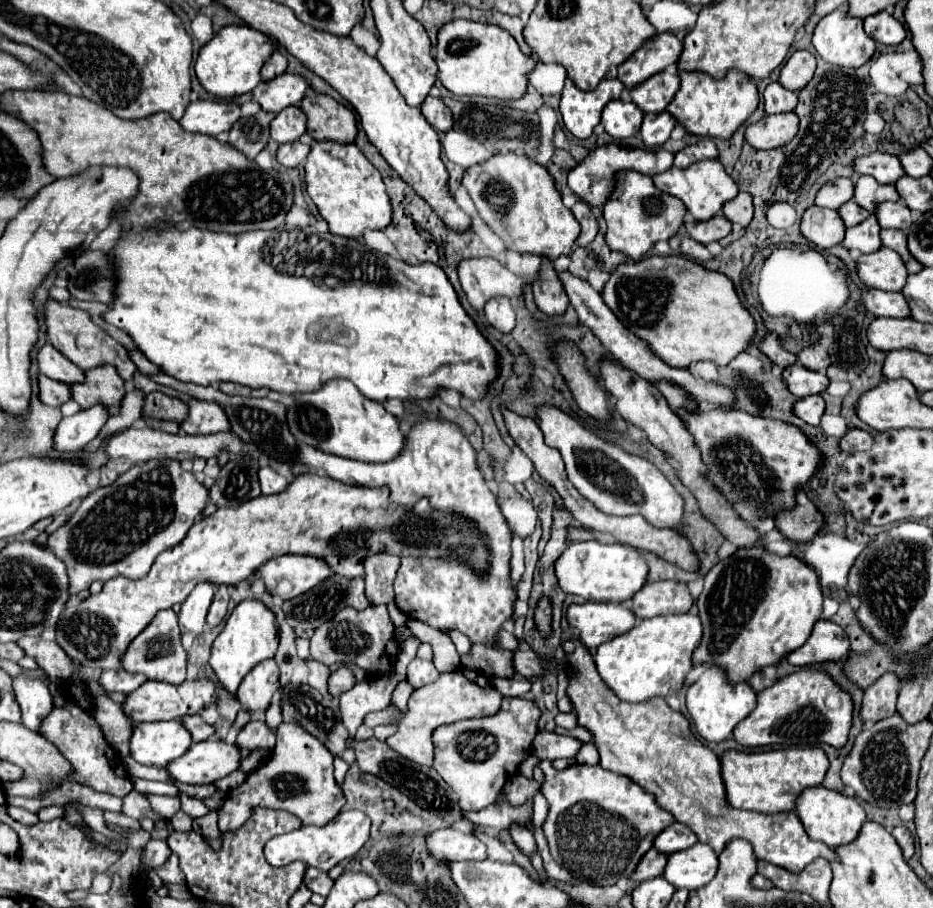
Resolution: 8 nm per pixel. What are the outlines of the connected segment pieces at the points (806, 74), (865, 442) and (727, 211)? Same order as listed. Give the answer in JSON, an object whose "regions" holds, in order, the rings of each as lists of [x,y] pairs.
{"regions":[[[[796,50],[788,62],[784,64],[778,84],[786,90],[802,90],[810,80],[816,70],[816,60],[808,50]]],[[[852,428],[838,444],[846,452],[862,452],[862,450],[868,450],[872,446],[872,438],[870,438],[868,432]]],[[[740,192],[736,198],[732,198],[730,202],[726,202],[722,206],[722,212],[730,222],[738,222],[738,224],[742,224],[746,228],[750,224],[750,220],[752,220],[752,214],[754,214],[752,196],[746,194],[746,192]]]]}

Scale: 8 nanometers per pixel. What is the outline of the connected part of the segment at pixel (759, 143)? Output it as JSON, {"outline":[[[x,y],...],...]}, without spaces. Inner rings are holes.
{"outline":[[[794,112],[764,116],[760,122],[750,124],[744,132],[744,140],[756,150],[770,150],[784,146],[798,132],[798,116]]]}

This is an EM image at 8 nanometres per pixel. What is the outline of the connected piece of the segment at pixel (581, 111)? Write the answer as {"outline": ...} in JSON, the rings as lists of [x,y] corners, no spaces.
{"outline":[[[604,78],[596,90],[578,90],[570,80],[566,80],[560,100],[560,112],[566,128],[576,138],[590,138],[594,126],[600,122],[602,110],[610,100],[618,100],[624,86],[618,78]]]}

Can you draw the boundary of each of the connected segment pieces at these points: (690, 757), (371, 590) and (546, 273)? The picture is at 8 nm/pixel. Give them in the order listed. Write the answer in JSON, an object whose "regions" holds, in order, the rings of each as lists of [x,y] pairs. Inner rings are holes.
{"regions":[[[[572,638],[572,642],[574,652],[564,658],[566,668],[570,668],[570,674],[566,674],[566,694],[574,706],[578,726],[584,726],[594,736],[594,746],[600,754],[598,764],[604,770],[622,774],[650,794],[656,794],[662,808],[670,810],[678,822],[690,826],[698,834],[698,840],[710,844],[718,854],[730,840],[744,838],[754,846],[758,860],[776,864],[792,874],[802,872],[816,858],[826,858],[828,862],[838,860],[834,850],[808,838],[794,812],[770,816],[732,808],[726,800],[720,760],[690,732],[688,720],[666,706],[664,698],[652,698],[638,704],[614,698],[614,694],[610,694],[606,684],[598,678],[596,664],[588,648],[582,646],[578,638]]],[[[376,554],[366,558],[366,598],[372,606],[378,604],[392,604],[394,602],[394,578],[400,568],[400,558],[388,556],[388,554]]],[[[542,258],[540,280],[532,286],[532,292],[534,292],[536,308],[546,316],[562,316],[566,312],[568,296],[548,258]]]]}

